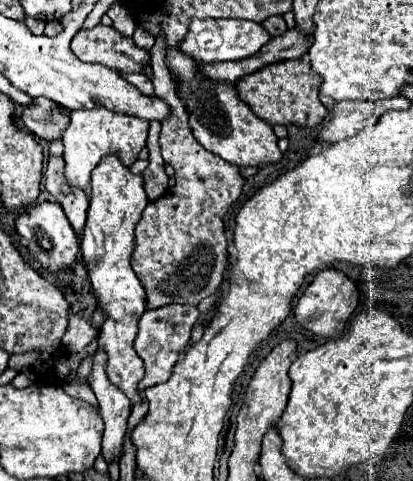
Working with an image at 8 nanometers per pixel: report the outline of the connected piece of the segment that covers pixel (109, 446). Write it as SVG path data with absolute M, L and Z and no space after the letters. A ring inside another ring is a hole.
M96 350L92 370L88 374L88 386L100 402L100 416L104 420L102 454L106 462L122 456L122 436L126 434L126 416L130 416L130 398L114 386L106 376L106 352Z

